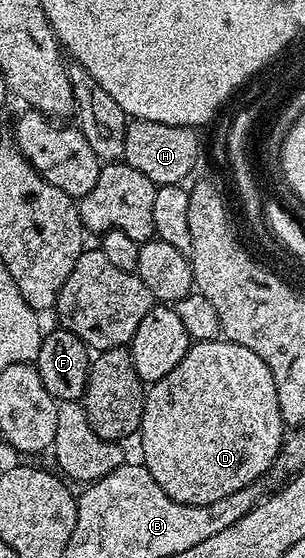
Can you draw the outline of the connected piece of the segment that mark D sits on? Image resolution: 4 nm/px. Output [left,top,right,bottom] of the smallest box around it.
[138,340,286,505]

